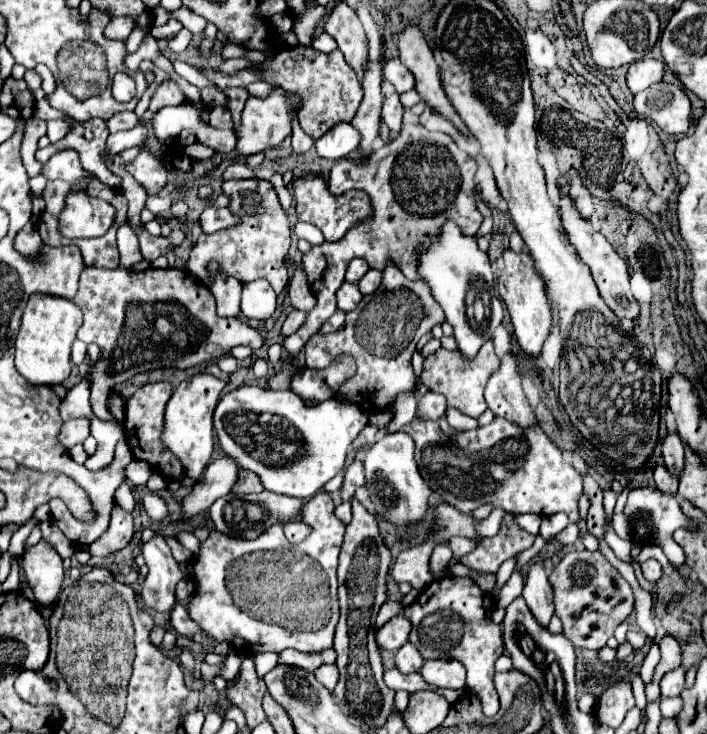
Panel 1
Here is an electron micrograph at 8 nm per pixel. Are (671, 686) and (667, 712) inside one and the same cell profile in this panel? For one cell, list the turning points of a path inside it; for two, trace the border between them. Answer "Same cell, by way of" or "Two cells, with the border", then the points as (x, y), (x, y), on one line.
Two cells, with the border (661, 697), (666, 697), (669, 699), (681, 697)

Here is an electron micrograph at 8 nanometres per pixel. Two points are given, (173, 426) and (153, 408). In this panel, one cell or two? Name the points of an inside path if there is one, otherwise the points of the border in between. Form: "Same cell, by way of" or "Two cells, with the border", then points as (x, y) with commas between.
Two cells, with the border (174, 389), (174, 393), (166, 405), (161, 441), (183, 464), (186, 474)

